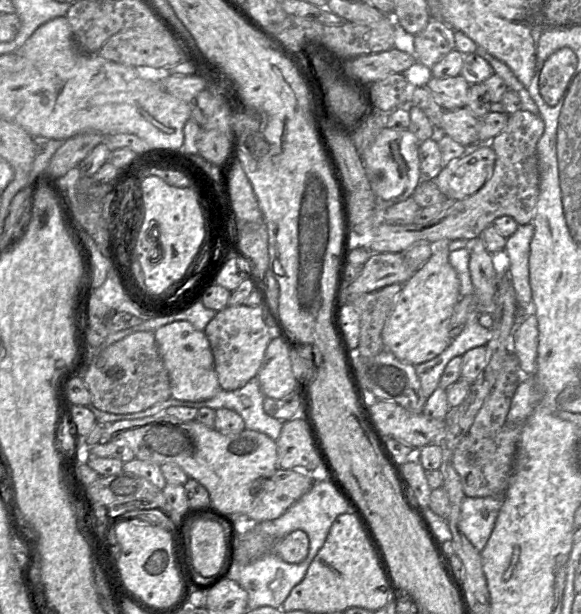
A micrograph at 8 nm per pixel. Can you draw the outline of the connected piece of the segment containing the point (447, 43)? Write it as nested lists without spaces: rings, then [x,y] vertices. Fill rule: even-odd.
[[[431,18],[426,27],[414,36],[416,61],[431,69],[455,49],[454,31],[441,19]]]

